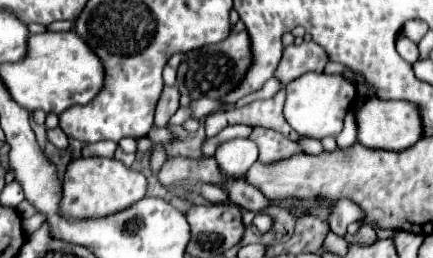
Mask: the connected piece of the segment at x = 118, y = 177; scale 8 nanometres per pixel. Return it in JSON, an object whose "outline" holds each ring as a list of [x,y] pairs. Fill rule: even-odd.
{"outline":[[[80,157],[68,163],[64,173],[64,197],[62,211],[74,219],[86,219],[96,215],[110,215],[122,207],[130,207],[146,195],[146,177],[138,171],[128,169],[118,159],[106,157]]]}

